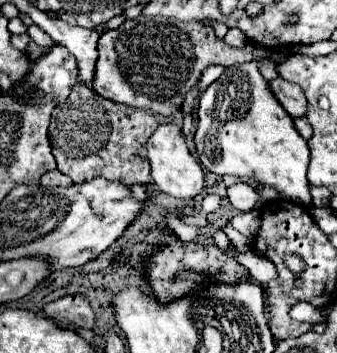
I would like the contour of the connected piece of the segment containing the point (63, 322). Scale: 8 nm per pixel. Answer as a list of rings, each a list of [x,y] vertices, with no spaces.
[[[69,295],[45,305],[45,317],[59,323],[59,327],[93,329],[95,313],[83,295]]]

